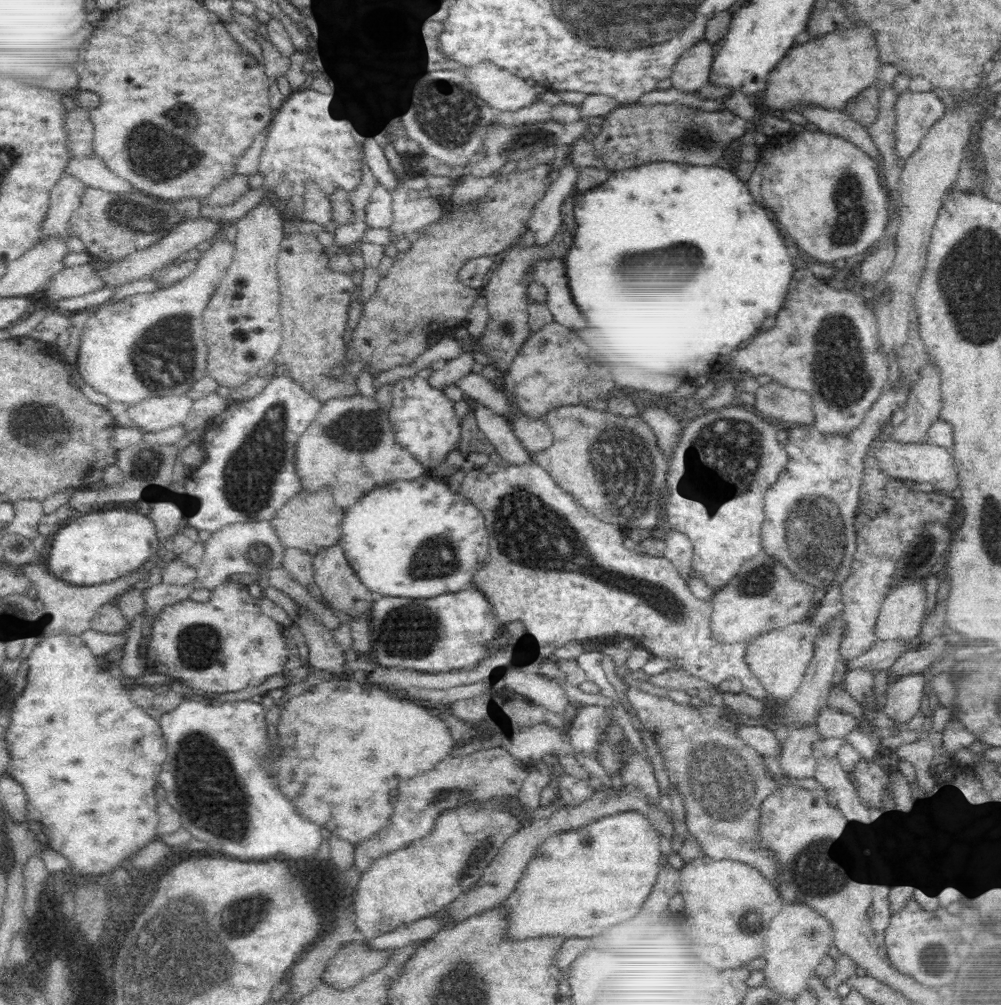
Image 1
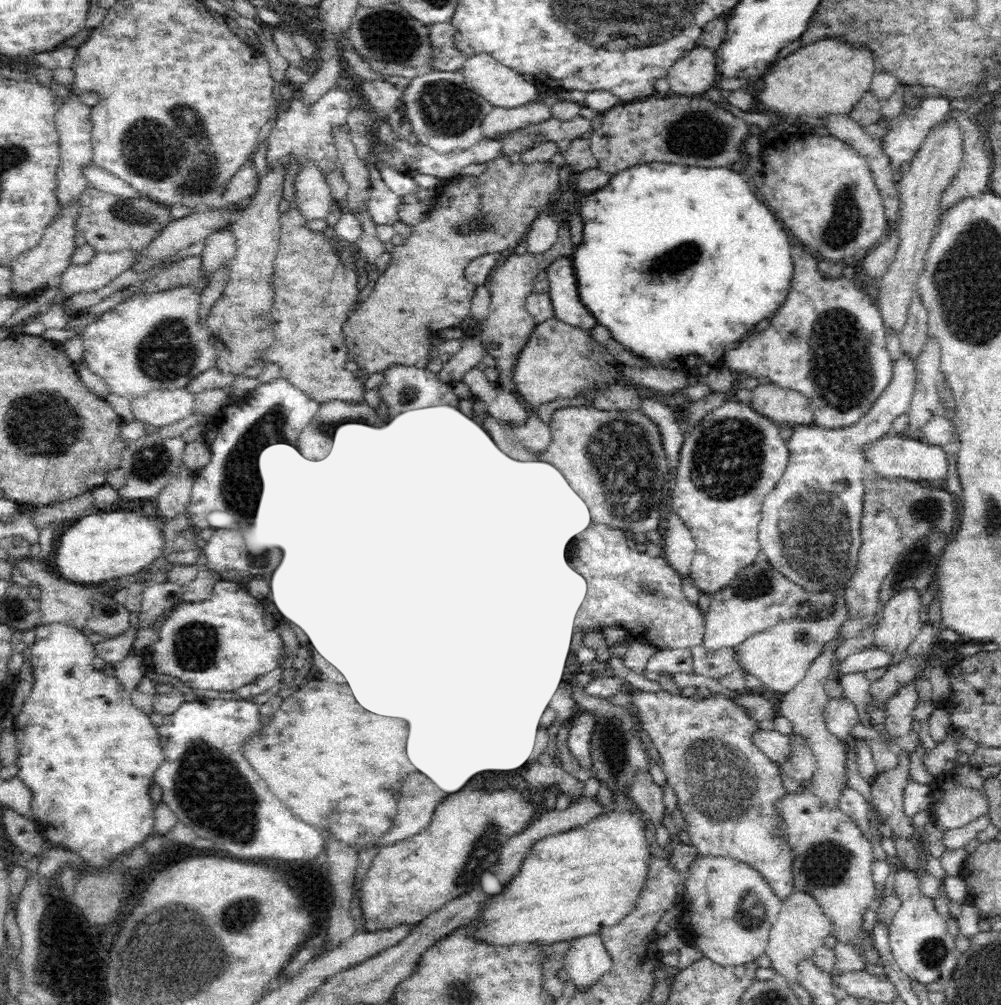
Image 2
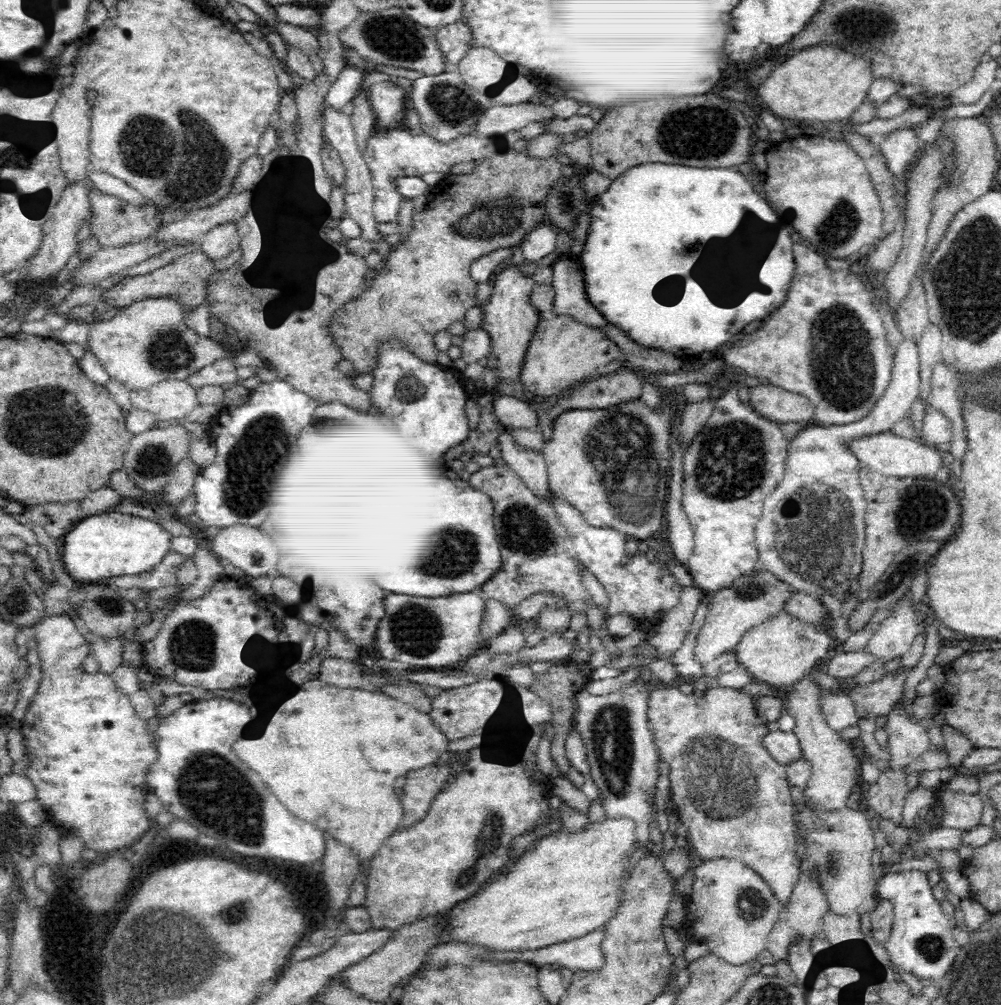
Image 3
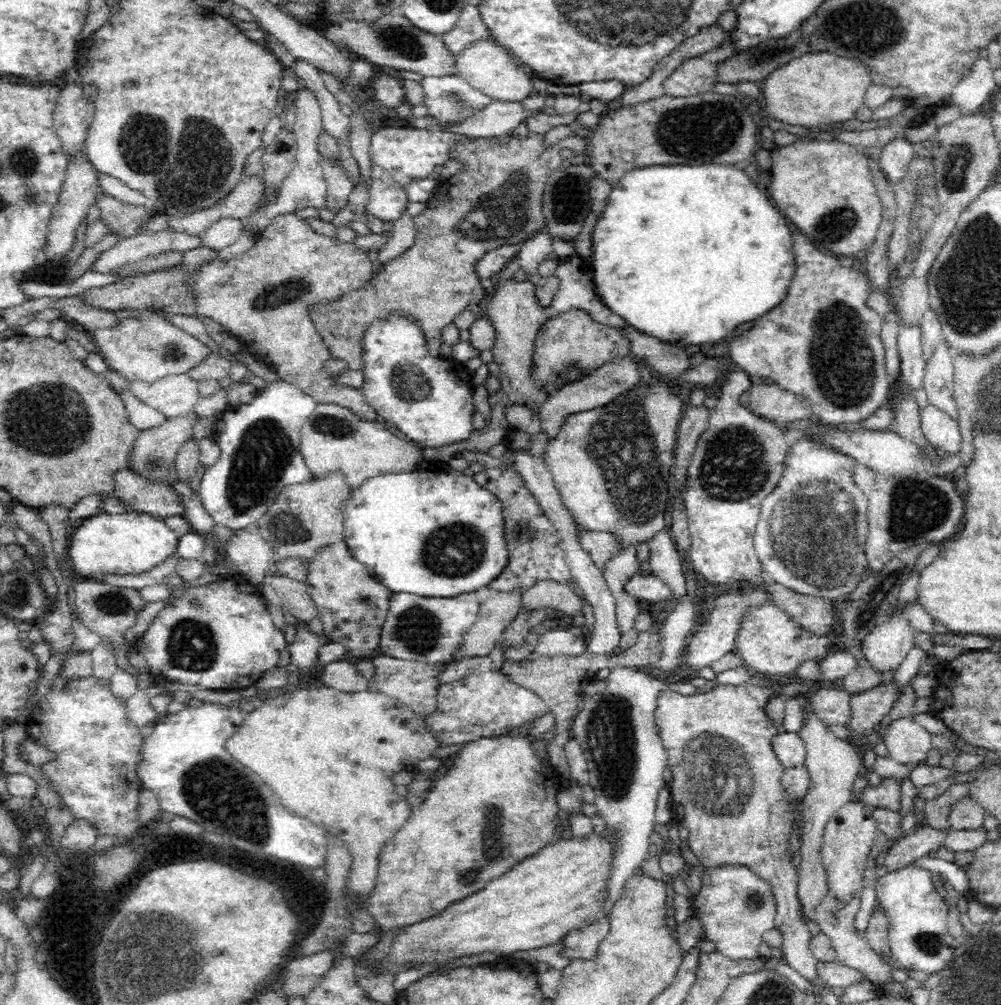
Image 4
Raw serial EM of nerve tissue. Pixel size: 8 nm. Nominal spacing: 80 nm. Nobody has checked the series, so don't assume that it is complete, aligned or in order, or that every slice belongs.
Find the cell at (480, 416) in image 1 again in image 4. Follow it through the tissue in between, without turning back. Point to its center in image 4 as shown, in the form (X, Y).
(606, 639)

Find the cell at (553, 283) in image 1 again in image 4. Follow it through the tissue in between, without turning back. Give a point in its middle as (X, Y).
(578, 291)

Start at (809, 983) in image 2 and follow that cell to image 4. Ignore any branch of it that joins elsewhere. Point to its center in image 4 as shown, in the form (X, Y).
(727, 786)

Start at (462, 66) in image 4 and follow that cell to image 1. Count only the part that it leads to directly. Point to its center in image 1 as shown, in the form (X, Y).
(504, 91)

